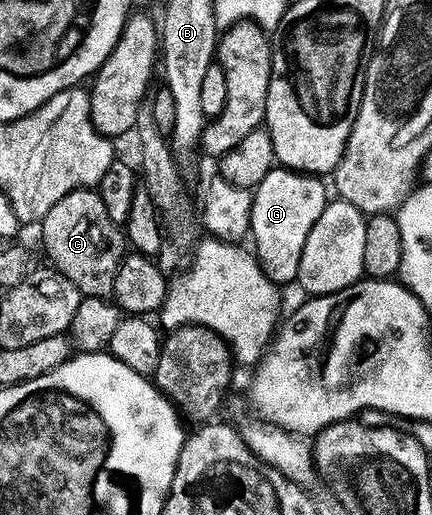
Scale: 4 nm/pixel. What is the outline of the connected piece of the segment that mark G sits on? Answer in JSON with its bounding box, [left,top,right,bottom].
[249,165,329,285]

